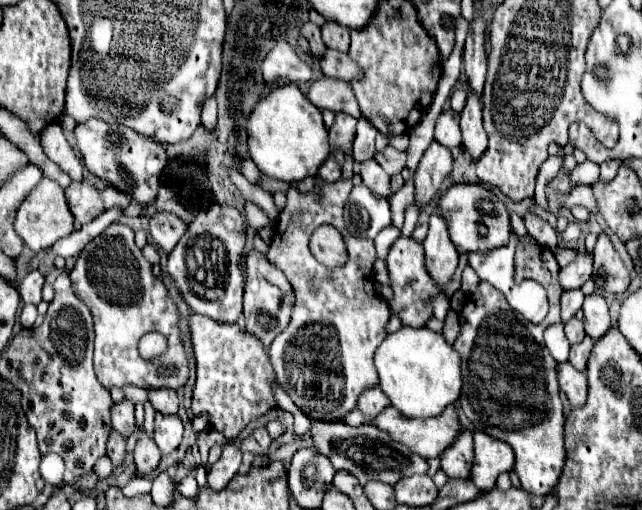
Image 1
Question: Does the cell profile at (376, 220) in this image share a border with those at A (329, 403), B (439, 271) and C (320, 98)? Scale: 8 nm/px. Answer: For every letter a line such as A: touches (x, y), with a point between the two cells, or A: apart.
A: touches (345, 222)
B: apart
C: apart

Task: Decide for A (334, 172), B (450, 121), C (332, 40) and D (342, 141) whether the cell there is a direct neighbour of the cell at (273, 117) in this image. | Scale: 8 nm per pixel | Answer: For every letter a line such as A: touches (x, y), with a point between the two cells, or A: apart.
A: touches (322, 163)
B: apart
C: apart
D: touches (328, 140)

